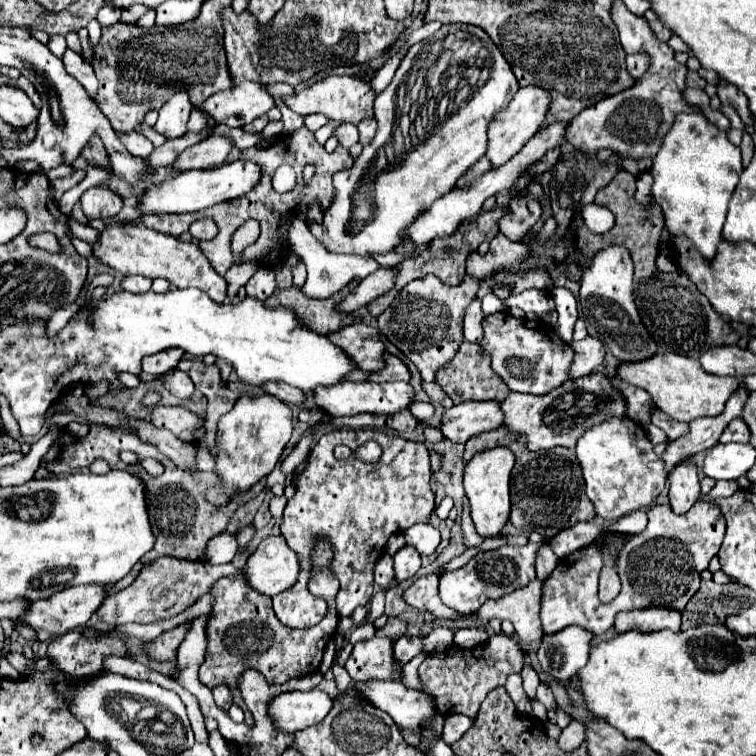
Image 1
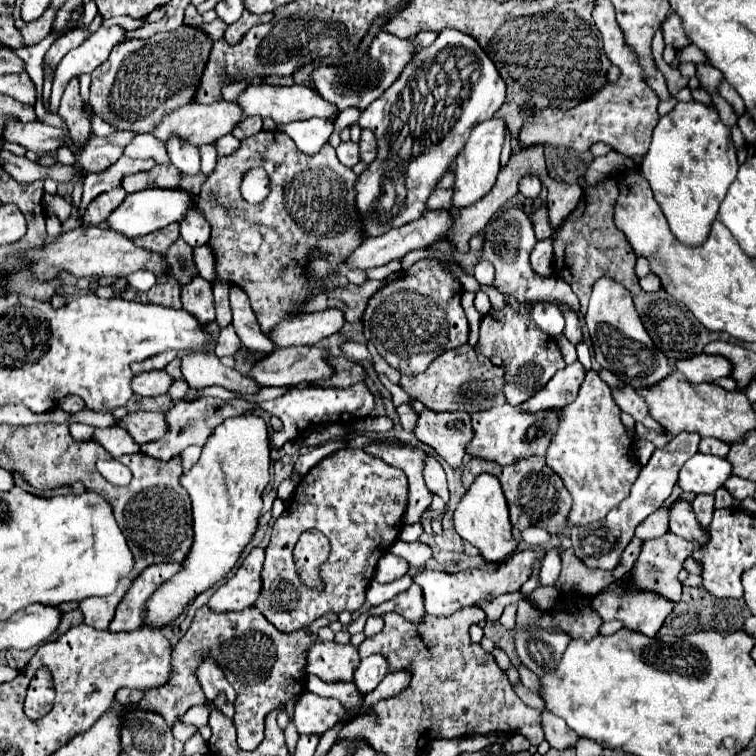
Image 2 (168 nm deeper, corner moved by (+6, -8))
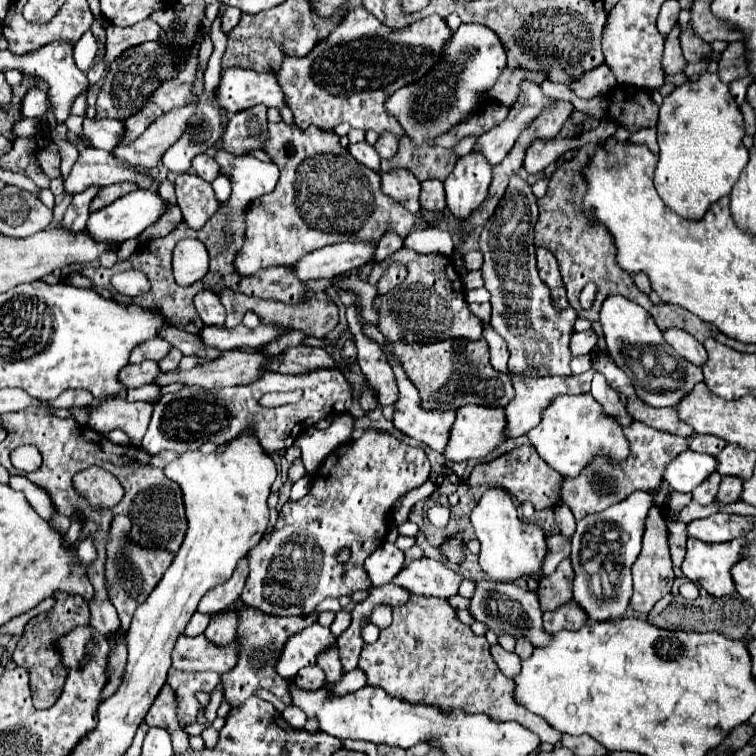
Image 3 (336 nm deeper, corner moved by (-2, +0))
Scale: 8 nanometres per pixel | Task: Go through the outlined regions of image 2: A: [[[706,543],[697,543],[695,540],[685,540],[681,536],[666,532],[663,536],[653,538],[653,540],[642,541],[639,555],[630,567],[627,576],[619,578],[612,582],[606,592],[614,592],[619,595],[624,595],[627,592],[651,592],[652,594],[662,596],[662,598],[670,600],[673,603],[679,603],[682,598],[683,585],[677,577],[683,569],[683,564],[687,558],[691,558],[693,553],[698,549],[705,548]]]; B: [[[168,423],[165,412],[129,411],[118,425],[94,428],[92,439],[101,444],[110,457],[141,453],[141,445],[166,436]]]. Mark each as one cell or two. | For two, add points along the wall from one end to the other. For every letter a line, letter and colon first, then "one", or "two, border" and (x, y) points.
A: one
B: two, border (118, 425), (122, 426), (140, 445)

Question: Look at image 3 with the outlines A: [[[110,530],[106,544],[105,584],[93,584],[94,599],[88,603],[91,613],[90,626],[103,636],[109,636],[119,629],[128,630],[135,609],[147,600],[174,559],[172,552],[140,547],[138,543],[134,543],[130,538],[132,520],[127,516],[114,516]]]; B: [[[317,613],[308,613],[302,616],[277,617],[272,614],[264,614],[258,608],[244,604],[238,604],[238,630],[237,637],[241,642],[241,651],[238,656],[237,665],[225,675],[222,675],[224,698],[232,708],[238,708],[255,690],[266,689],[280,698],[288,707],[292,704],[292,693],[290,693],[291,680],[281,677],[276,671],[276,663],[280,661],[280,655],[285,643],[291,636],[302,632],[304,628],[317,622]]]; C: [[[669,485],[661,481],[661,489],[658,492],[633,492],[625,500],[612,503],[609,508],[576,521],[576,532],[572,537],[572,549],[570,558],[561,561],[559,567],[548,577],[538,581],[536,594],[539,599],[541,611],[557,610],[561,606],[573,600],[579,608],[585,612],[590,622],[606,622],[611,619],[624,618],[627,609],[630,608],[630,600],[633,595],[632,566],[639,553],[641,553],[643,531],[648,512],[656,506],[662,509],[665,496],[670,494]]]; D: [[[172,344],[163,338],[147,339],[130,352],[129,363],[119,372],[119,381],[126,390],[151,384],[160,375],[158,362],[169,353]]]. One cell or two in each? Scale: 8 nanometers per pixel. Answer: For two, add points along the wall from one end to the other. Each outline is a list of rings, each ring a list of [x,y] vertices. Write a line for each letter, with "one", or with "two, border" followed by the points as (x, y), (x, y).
A: two, border (105, 584), (107, 599), (116, 611), (120, 628)
B: one
C: two, border (570, 558), (573, 570), (572, 599)
D: two, border (157, 362), (153, 359), (144, 359), (136, 363), (130, 363)

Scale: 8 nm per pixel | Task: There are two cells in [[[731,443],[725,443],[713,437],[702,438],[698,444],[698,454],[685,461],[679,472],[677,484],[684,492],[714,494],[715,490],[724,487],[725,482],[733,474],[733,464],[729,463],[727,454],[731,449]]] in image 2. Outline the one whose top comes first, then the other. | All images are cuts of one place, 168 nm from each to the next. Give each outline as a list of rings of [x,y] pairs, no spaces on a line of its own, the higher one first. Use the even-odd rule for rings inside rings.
[[[713,437],[702,438],[700,444],[698,444],[698,453],[726,458],[731,449],[731,445],[731,443],[725,443],[723,440],[718,440]]]
[[[698,453],[685,461],[677,484],[684,492],[714,494],[730,476],[734,476],[733,464],[727,457]]]

